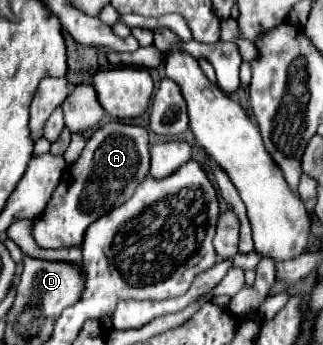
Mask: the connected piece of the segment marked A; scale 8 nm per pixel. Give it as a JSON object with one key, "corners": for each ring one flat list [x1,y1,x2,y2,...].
{"corners":[[109,121,85,143,81,157,67,167,45,211,33,219,33,239,43,249,81,245,87,227,101,215,125,203,149,173,149,135,139,125]]}

